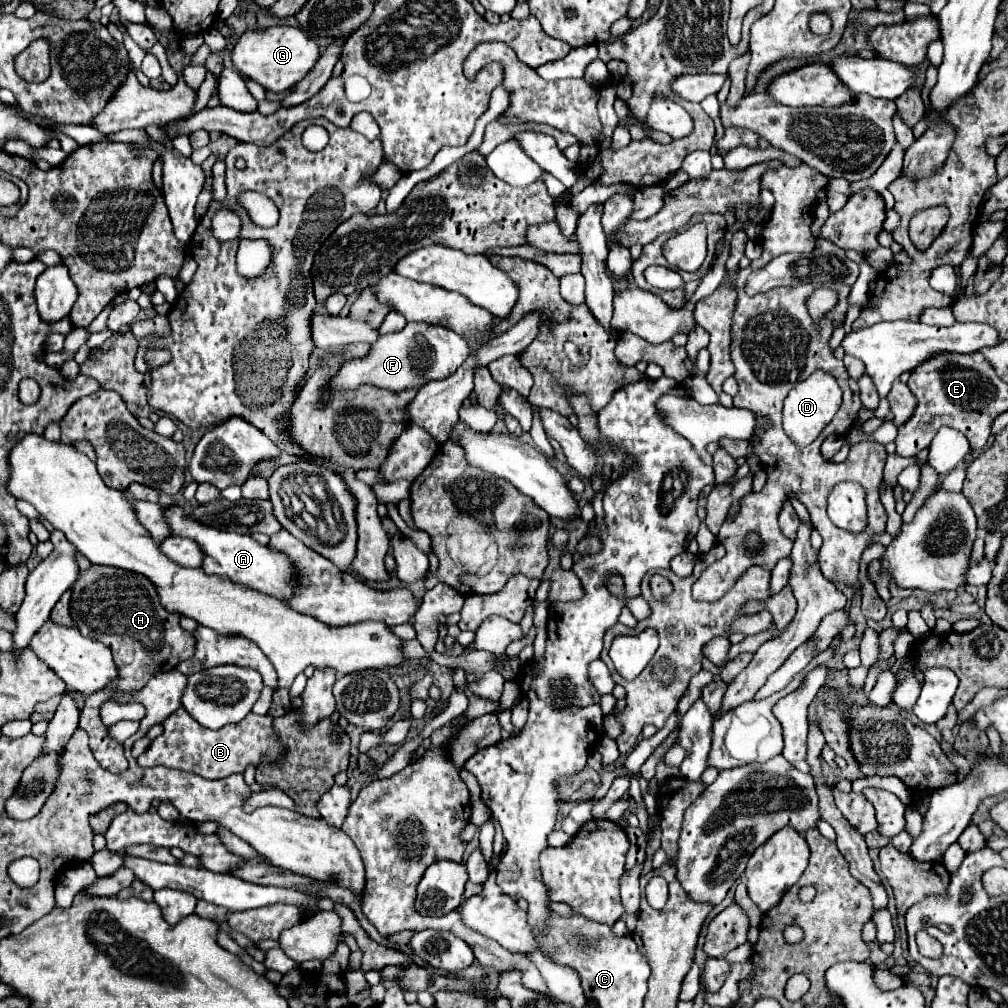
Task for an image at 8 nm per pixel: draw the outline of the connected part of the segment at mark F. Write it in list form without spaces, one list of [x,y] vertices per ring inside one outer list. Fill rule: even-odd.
[[[407,323],[403,331],[379,337],[379,341],[371,345],[371,351],[365,359],[347,361],[339,369],[337,377],[333,377],[331,385],[335,391],[355,389],[363,383],[383,387],[389,391],[421,387],[429,381],[439,381],[439,379],[447,379],[447,375],[453,375],[469,357],[469,353],[471,351],[467,341],[441,325]]]

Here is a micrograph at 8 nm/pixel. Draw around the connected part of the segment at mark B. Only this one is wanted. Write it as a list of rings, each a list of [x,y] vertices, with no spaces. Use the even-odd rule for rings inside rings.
[[[177,709],[163,721],[163,735],[153,741],[153,745],[139,757],[139,765],[153,767],[165,765],[181,771],[191,771],[207,779],[223,779],[231,773],[243,773],[249,763],[259,763],[265,759],[277,761],[283,755],[283,743],[273,735],[269,715],[249,713],[243,723],[227,725],[219,731],[201,727],[185,709]]]

